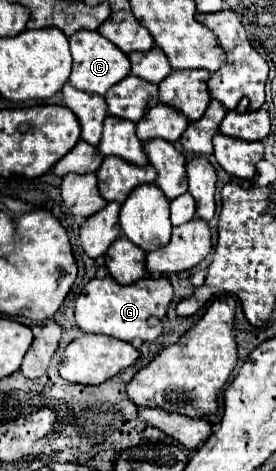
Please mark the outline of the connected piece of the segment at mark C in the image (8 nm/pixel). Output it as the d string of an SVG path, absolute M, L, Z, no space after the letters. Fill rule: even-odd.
M80 30L80 34L72 34L70 38L70 52L74 58L72 74L70 74L70 84L76 90L82 92L94 92L94 94L106 94L108 88L118 84L122 78L130 74L130 62L124 52L120 52L112 42L108 42L102 34L98 32L88 32Z

